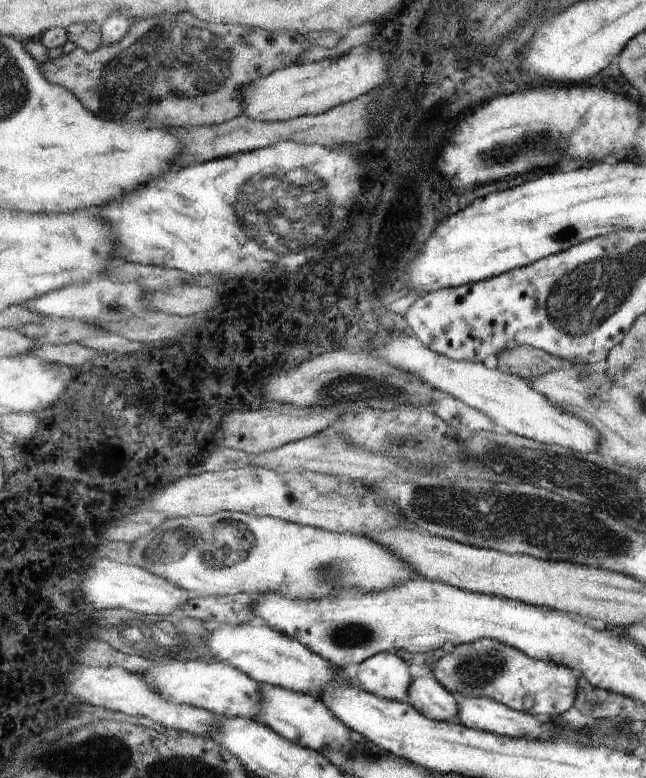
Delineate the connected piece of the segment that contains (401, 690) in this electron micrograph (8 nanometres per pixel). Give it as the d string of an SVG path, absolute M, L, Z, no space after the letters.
M378 653L360 664L356 672L359 686L383 699L409 702L412 676L408 663L394 653Z

